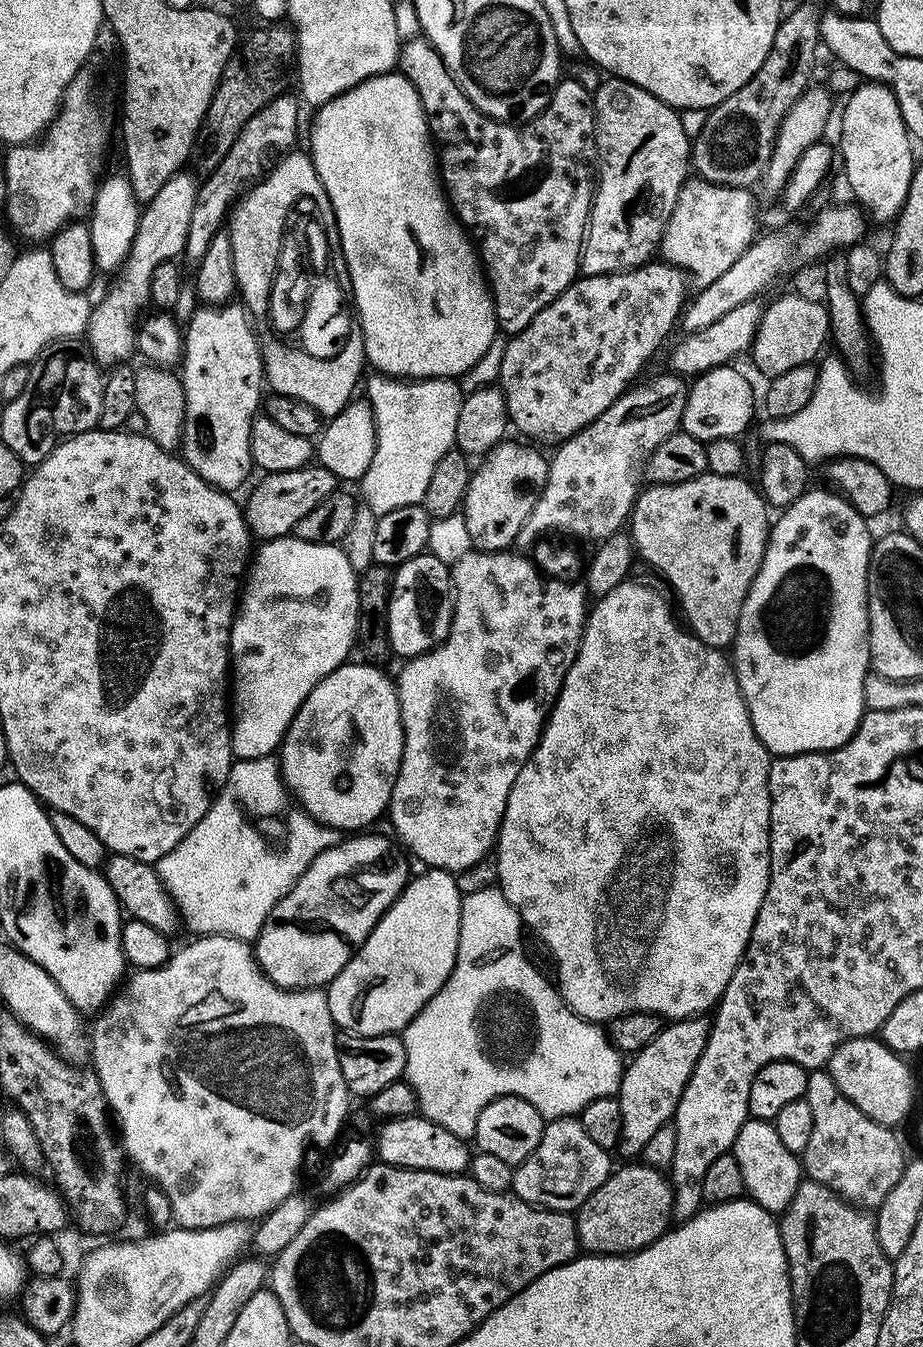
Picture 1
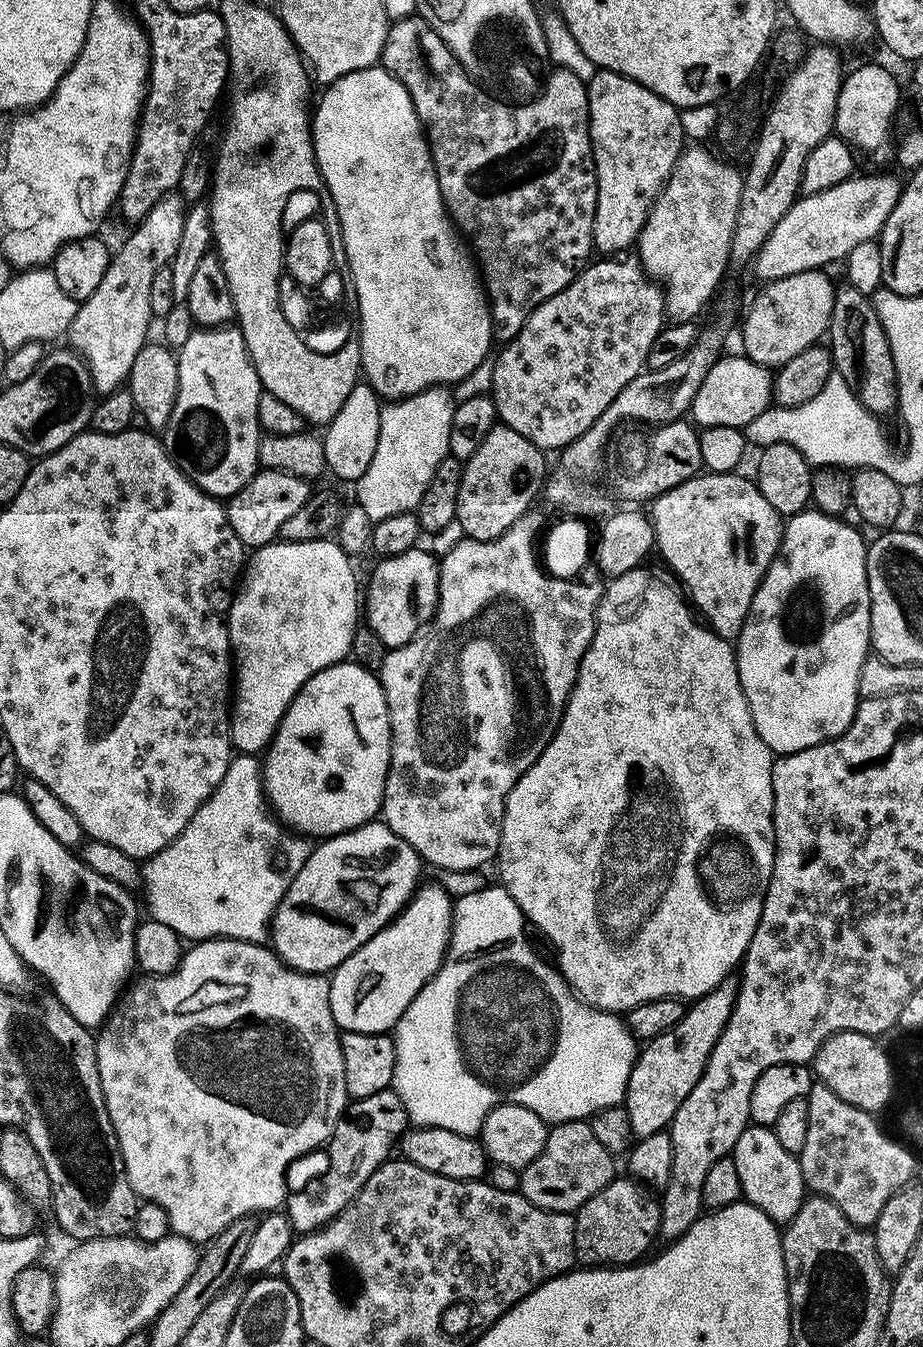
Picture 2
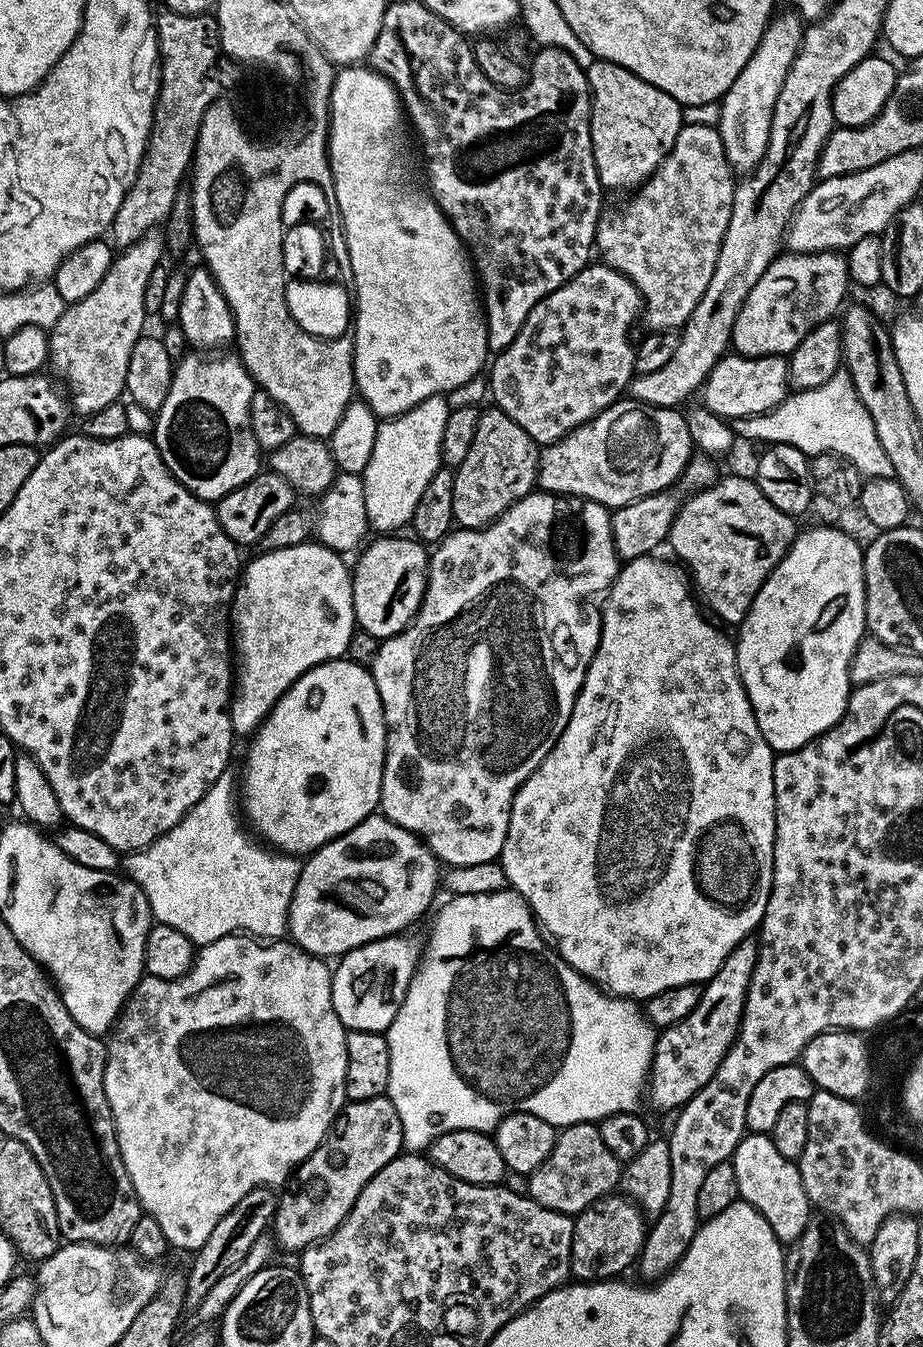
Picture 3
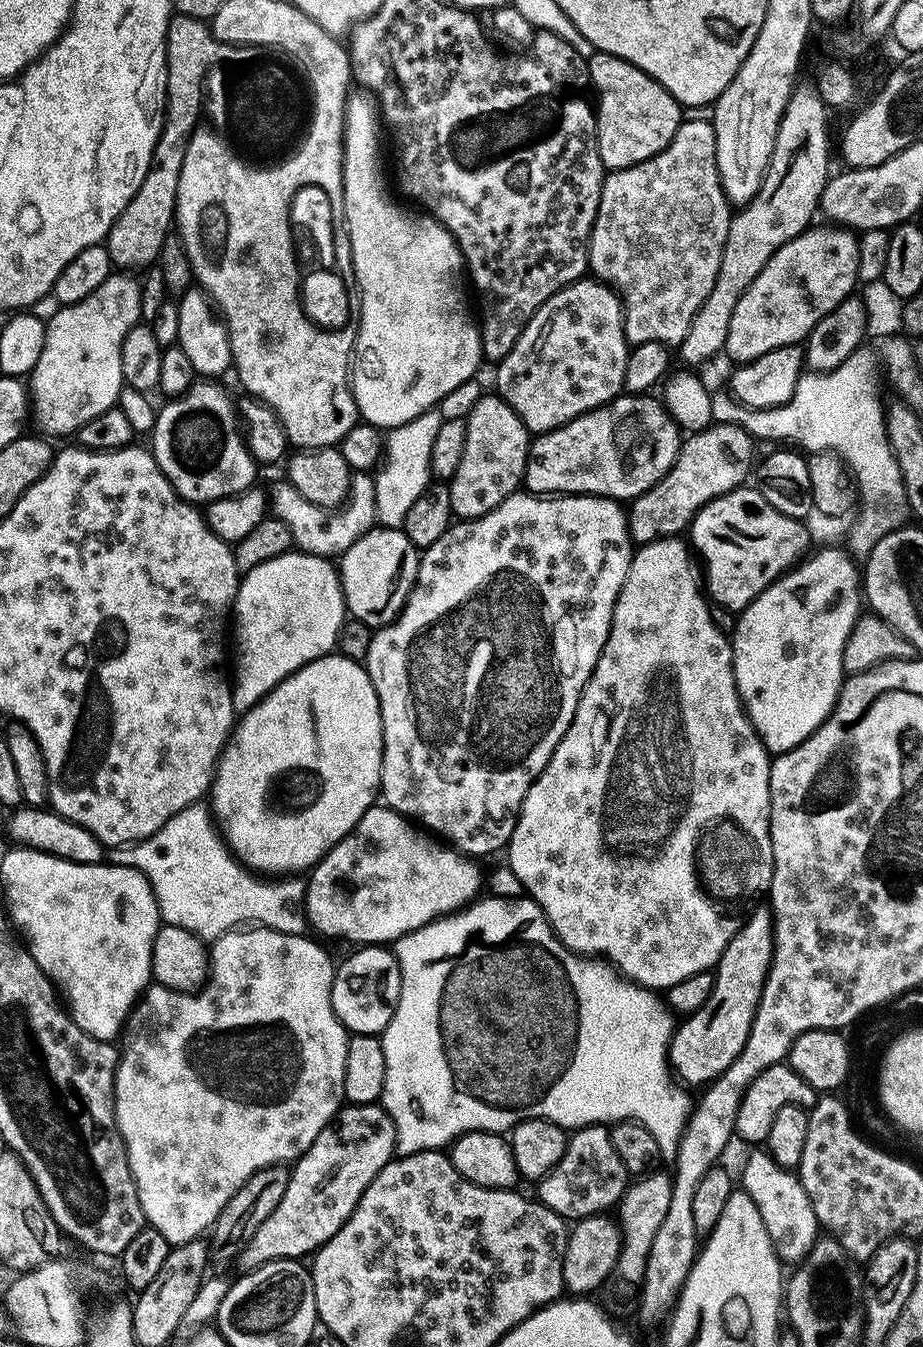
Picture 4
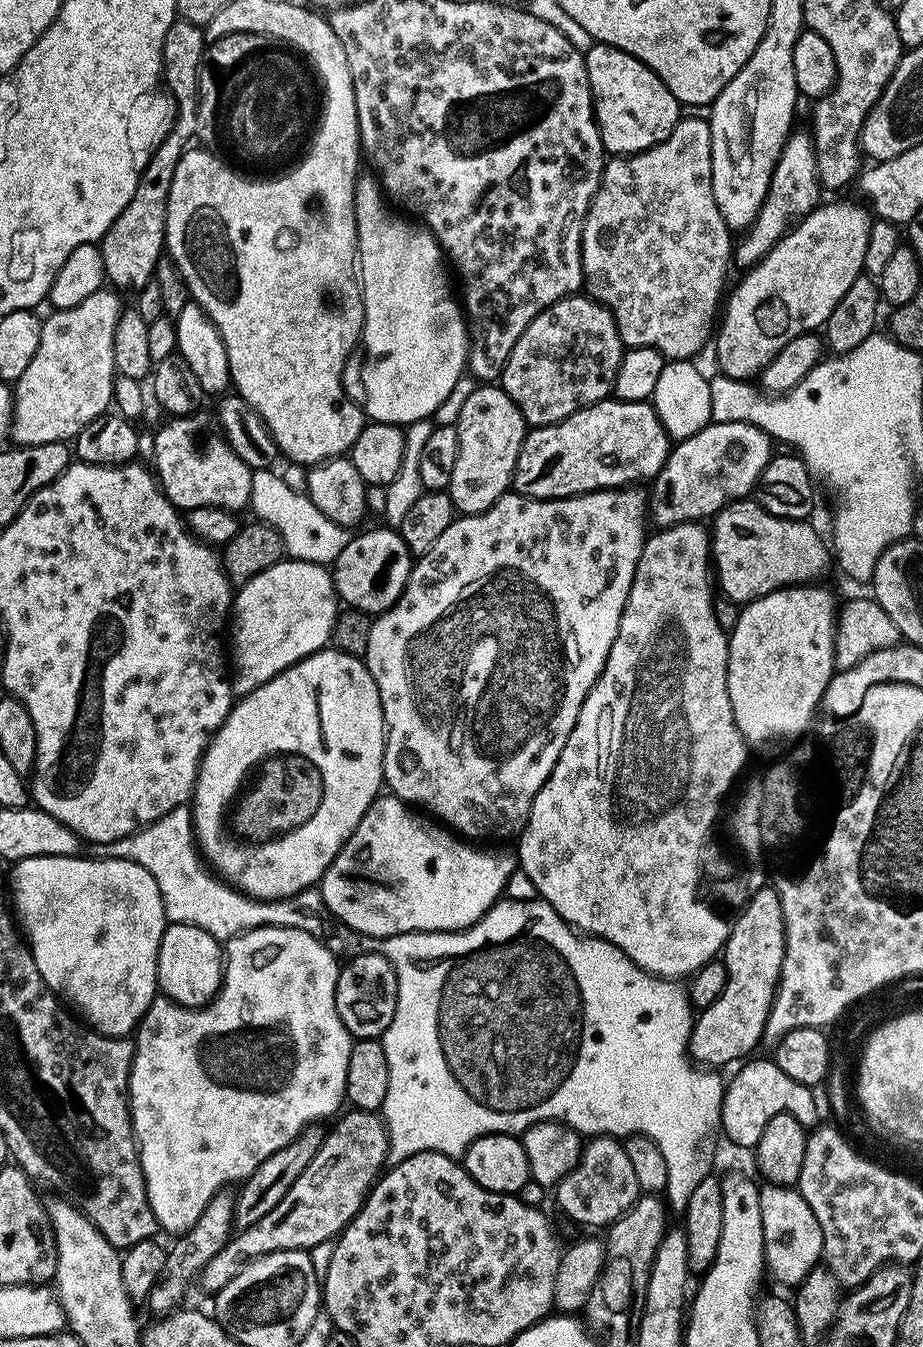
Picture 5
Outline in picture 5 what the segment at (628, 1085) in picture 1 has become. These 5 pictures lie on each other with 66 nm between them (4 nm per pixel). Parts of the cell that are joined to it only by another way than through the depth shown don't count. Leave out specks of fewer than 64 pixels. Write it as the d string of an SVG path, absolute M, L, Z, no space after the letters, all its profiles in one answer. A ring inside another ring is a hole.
M765 886L751 893L740 910L740 917L736 921L734 919L731 921L728 942L722 953L728 975L726 986L719 998L695 1017L692 1025L692 1037L688 1043L691 1059L697 1065L707 1066L712 1070L720 1070L723 1064L733 1063L732 1065L735 1065L737 1062L751 1057L755 1053L752 1051L756 1047L761 1047L766 1018L776 1000L776 985L780 979L780 963L784 957L784 915L780 905L780 895L777 894L775 887Z

